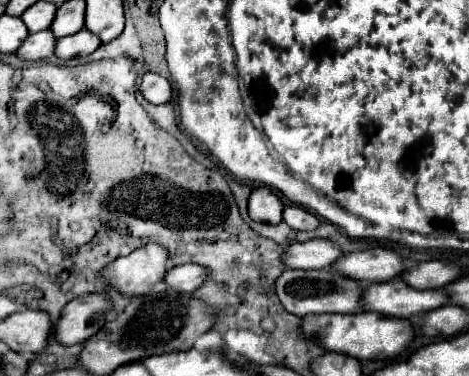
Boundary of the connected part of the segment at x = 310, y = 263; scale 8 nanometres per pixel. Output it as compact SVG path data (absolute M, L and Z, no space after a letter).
M311 239L289 245L283 263L287 269L323 269L331 267L341 255L343 251L333 239Z

